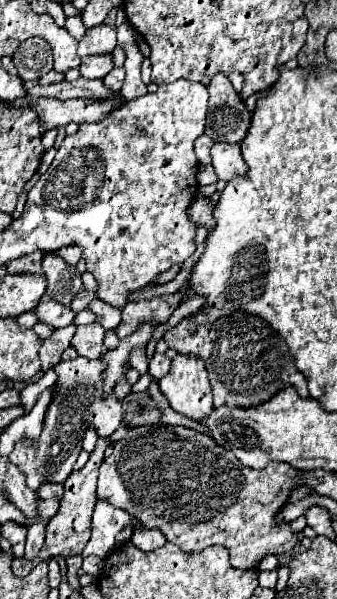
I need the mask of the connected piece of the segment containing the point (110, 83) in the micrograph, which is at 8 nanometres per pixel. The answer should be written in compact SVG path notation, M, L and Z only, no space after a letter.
M114 67L106 77L104 77L104 85L110 89L110 91L114 91L114 93L118 93L120 89L122 89L122 81L124 81L124 69L120 67Z

